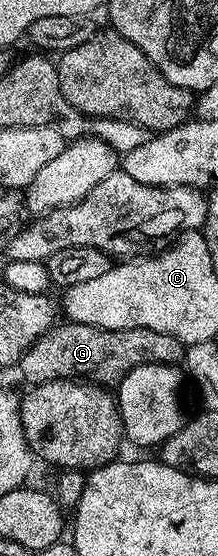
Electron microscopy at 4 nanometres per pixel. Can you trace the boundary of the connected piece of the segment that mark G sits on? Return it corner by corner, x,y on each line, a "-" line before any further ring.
61,321
46,335
41,335
27,349
27,353
21,358
19,372
26,379
26,384
36,385
50,383
56,379
71,379
84,381
94,385
116,385
122,377
131,373
139,365
151,365
152,363
167,363
177,365
184,360
186,344
180,343
175,337
167,333
155,333
155,329
103,329
92,327
72,321

